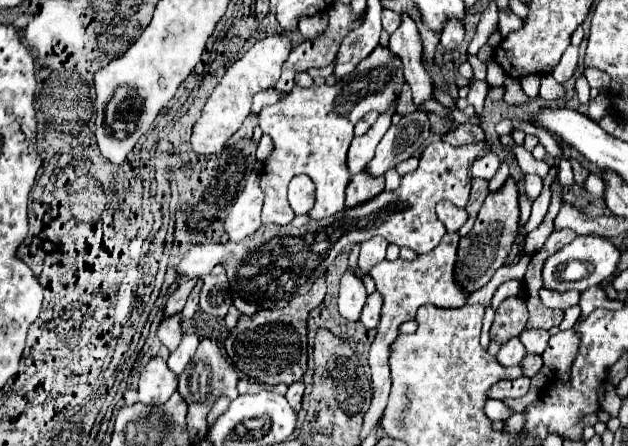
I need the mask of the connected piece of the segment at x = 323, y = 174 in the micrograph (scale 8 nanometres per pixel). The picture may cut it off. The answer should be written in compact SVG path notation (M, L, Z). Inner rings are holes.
M378 45L366 59L362 59L356 69L342 77L338 85L312 85L308 89L294 87L280 95L274 105L260 111L258 123L264 133L274 142L274 153L266 159L260 173L260 189L264 191L262 223L288 225L294 211L286 201L286 187L290 179L298 173L312 177L316 185L316 205L310 215L316 219L328 217L344 209L346 185L352 175L346 169L346 151L354 139L354 125L370 111L396 113L396 99L400 97L404 81L404 65L388 49Z

